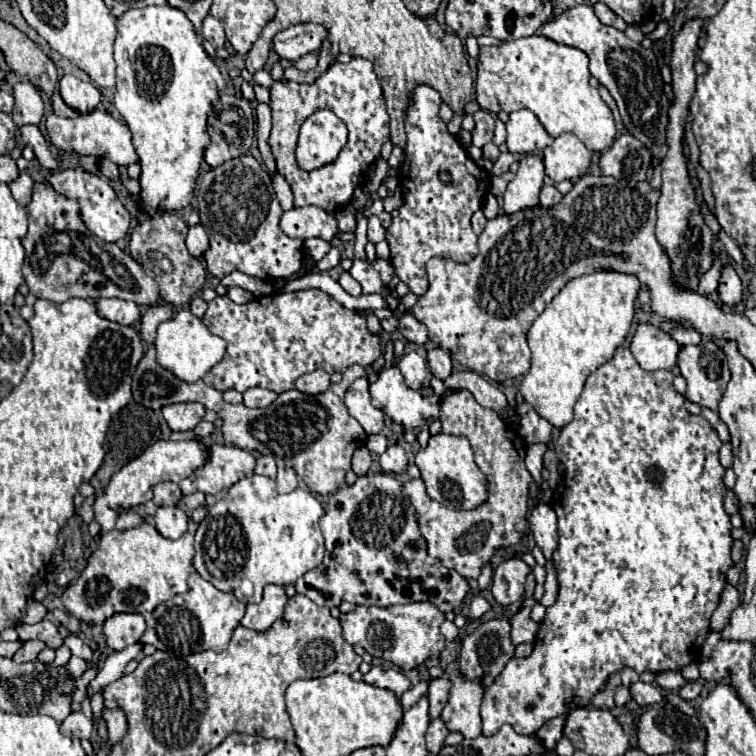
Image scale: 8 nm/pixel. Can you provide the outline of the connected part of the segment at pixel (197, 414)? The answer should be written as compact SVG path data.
M187 402L187 404L169 404L163 408L163 418L167 420L171 430L193 430L199 420L205 416L205 406L199 402Z

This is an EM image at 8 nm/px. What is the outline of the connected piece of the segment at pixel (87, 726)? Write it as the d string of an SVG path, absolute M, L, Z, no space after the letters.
M73 712L59 724L59 730L61 730L61 734L67 734L71 738L87 740L87 738L91 738L95 724L91 720L87 720L81 712Z

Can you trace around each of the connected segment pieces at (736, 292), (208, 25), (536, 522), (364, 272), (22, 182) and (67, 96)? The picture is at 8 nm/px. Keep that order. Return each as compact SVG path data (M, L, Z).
M725 264L721 270L717 296L729 308L735 308L737 304L743 302L743 284L741 284L741 278L737 276L737 272L731 264Z
M207 16L207 18L203 20L201 36L203 36L205 40L209 40L215 48L219 48L219 46L225 44L225 30L223 30L223 24L221 24L217 18L213 18L213 16Z
M537 504L529 518L531 532L535 536L535 542L541 546L547 560L551 560L551 554L557 548L557 516L549 504Z
M355 260L353 268L349 270L351 276L363 286L363 294L373 294L373 292L383 292L383 282L379 278L379 272L373 270L367 262Z
M25 170L19 174L17 180L13 180L13 182L9 184L9 188L11 188L11 192L13 192L13 198L15 198L21 206L27 206L27 204L29 204L29 194L31 194L31 190L33 190L33 180L31 180L31 176L29 176Z
M65 74L59 80L59 94L61 94L63 102L79 114L87 114L87 112L95 110L101 102L101 92L93 84L83 82L83 80L75 78L73 74Z

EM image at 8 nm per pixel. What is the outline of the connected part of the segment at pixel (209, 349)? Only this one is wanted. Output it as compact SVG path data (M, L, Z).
M189 310L177 312L171 320L163 322L157 328L155 348L157 348L157 362L167 368L171 374L181 378L183 382L197 382L201 380L225 354L225 340L211 334L205 324L193 316Z

